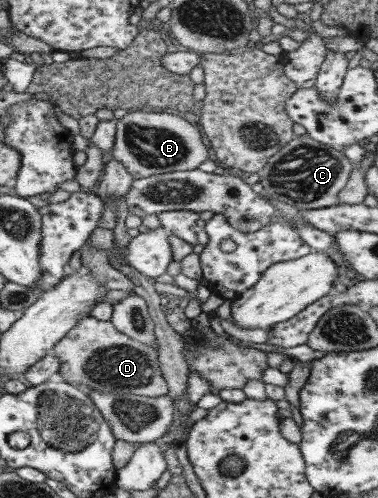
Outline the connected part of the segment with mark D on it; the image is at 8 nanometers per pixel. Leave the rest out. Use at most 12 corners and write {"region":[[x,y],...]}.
{"region":[[79,320],[50,352],[99,393],[168,393],[157,349]]}

